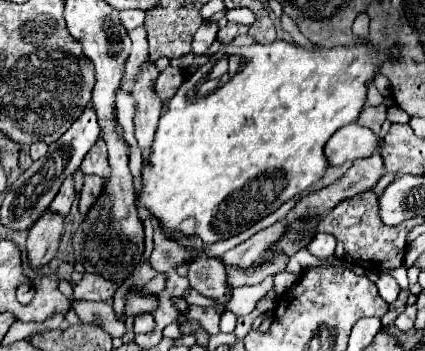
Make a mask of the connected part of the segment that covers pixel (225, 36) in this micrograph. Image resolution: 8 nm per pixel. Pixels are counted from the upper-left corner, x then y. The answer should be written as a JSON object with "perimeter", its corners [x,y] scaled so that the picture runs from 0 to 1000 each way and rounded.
{"perimeter":[[[536,63],[527,80],[518,80],[518,91],[513,91],[513,120],[536,125],[536,120],[546,120],[555,103],[560,103],[560,68]]]}

